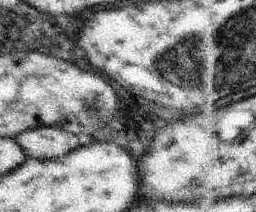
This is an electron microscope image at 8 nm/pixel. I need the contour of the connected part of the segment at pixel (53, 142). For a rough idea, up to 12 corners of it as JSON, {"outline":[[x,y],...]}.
{"outline":[[56,127],[28,129],[16,139],[27,157],[61,157],[78,146]]}

